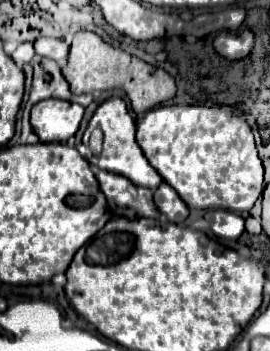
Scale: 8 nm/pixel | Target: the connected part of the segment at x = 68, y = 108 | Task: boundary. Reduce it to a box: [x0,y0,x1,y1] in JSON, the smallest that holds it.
[30,99,84,141]

